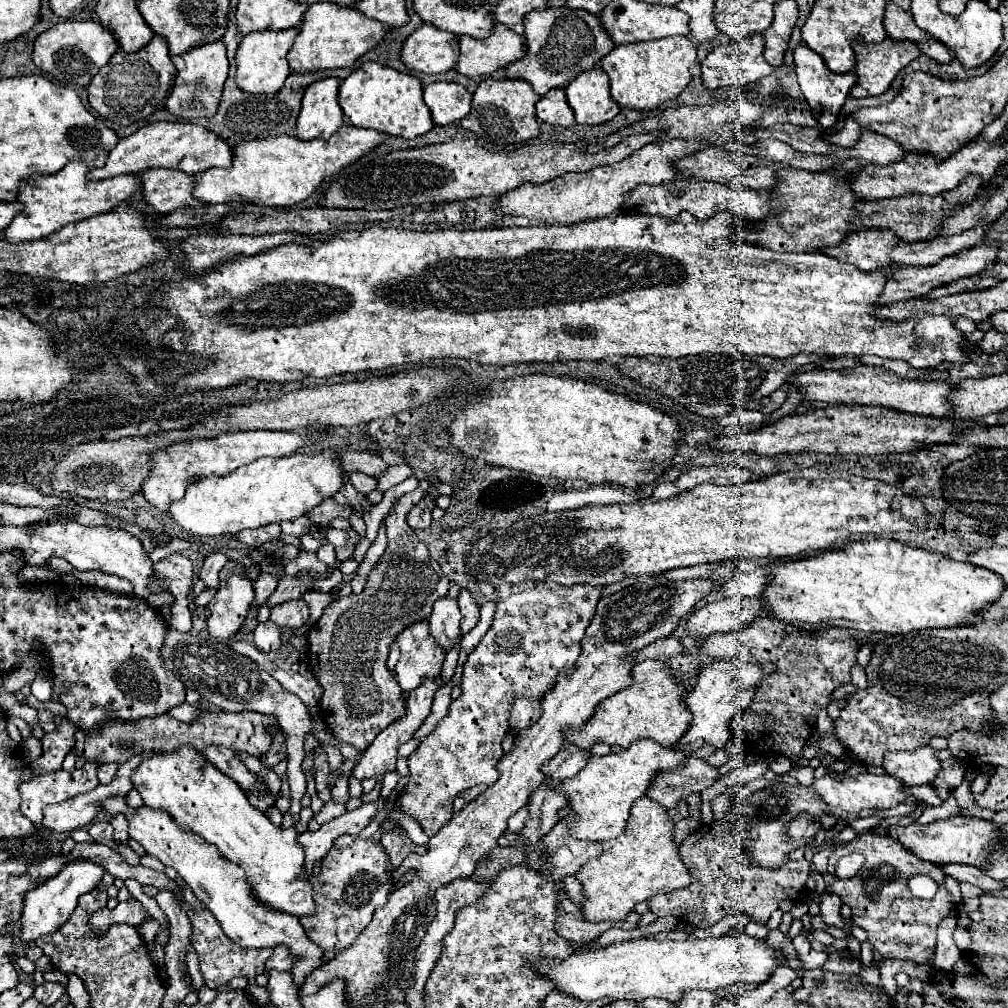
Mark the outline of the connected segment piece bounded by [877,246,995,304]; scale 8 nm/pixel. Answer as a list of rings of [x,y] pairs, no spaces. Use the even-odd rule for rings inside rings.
[[[975,246],[975,248],[969,248],[967,252],[959,252],[955,256],[947,256],[947,258],[943,258],[937,264],[931,264],[931,266],[891,268],[891,272],[887,274],[887,284],[885,284],[883,292],[879,294],[879,302],[877,304],[893,304],[893,302],[899,302],[899,300],[915,298],[915,296],[925,296],[929,290],[933,290],[937,286],[945,286],[951,280],[959,280],[959,278],[965,278],[965,276],[975,276],[981,270],[985,270],[987,264],[991,264],[991,256],[995,256],[995,248]]]

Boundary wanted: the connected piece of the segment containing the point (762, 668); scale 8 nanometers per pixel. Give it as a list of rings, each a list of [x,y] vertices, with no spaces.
[[[711,662],[703,670],[703,694],[687,692],[685,704],[687,710],[693,714],[693,720],[687,732],[681,736],[679,744],[687,746],[697,740],[705,740],[715,750],[723,750],[729,738],[729,722],[735,714],[745,710],[753,698],[755,686],[759,684],[761,676],[771,674],[773,664],[743,664],[743,662]]]

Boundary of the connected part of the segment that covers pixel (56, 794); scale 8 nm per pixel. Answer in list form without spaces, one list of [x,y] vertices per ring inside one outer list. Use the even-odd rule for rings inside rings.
[[[99,762],[85,764],[83,768],[75,768],[73,772],[49,772],[43,776],[33,776],[29,782],[19,786],[21,792],[21,812],[33,822],[39,824],[43,820],[45,804],[59,804],[67,798],[75,798],[79,794],[91,792],[99,784],[95,768]]]

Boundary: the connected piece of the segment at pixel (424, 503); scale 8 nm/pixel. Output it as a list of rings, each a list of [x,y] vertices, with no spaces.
[[[429,486],[429,492],[415,504],[407,516],[407,524],[411,528],[429,528],[431,524],[431,510],[435,508],[435,498],[439,496],[437,486]]]

